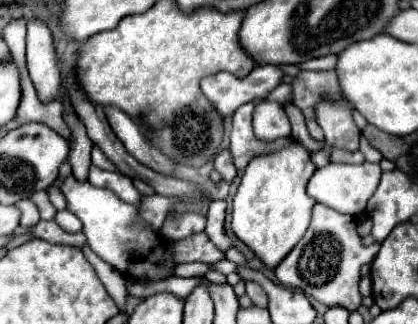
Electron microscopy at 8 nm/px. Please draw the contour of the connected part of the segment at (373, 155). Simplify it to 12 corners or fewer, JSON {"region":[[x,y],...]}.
{"region":[[360,137],[360,151],[366,161],[378,163],[382,153]]}

